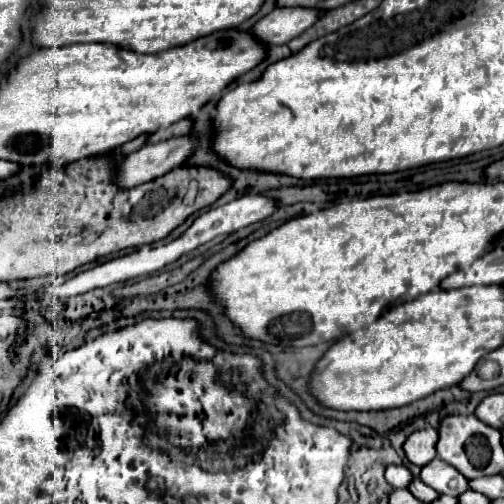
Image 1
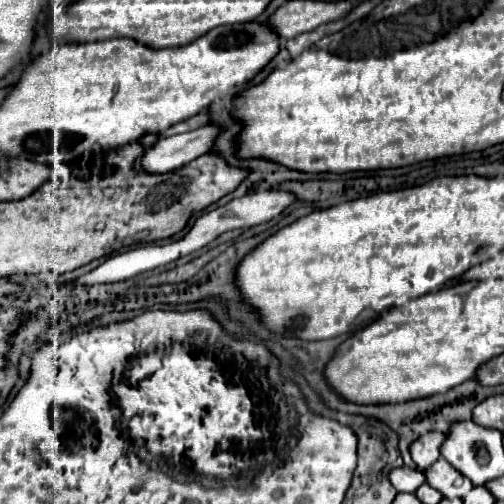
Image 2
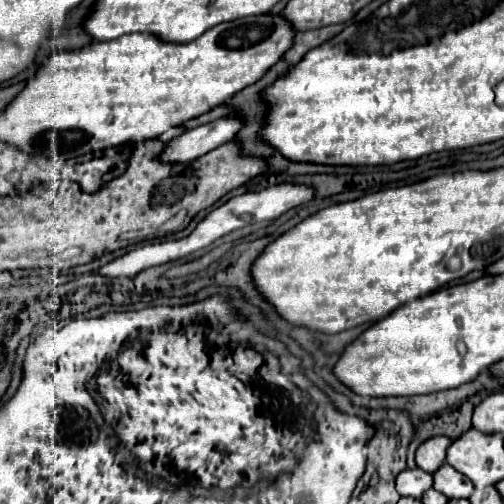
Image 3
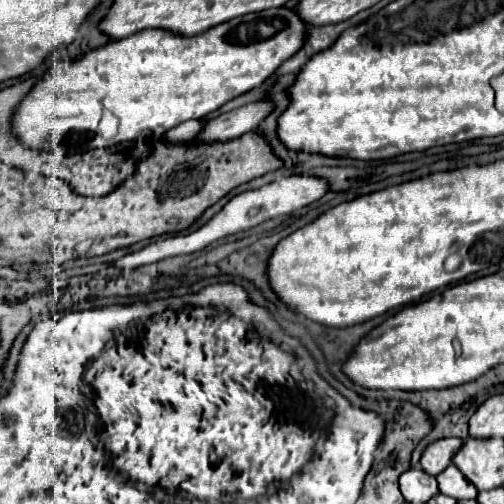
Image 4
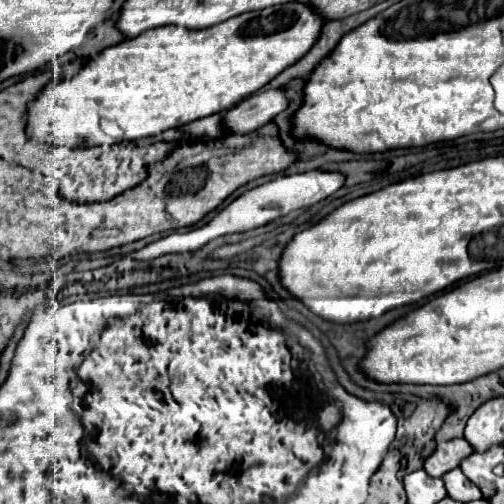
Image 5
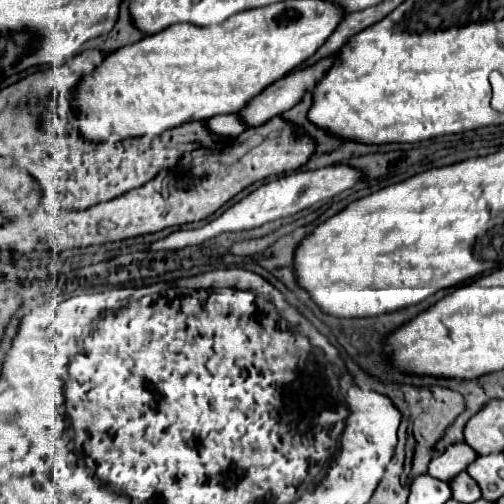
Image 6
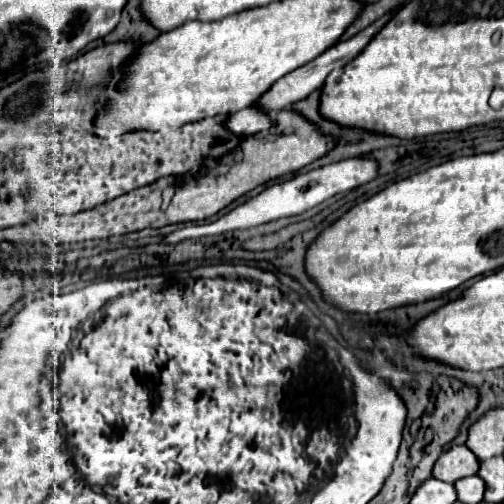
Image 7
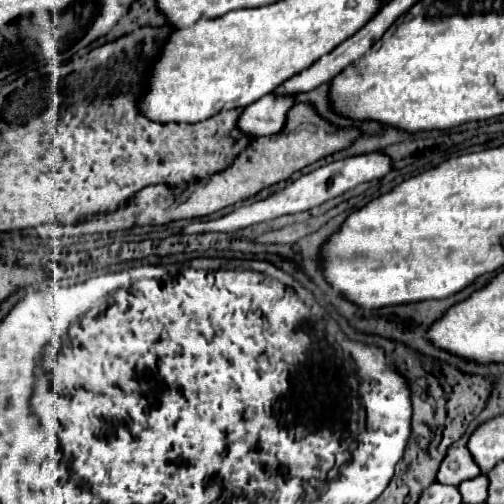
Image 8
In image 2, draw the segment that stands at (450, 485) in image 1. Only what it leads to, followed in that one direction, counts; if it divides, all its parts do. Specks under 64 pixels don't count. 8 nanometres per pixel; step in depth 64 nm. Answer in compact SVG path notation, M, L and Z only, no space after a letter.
M440 458L438 464L432 464L424 474L428 476L428 484L446 498L464 498L472 490L472 482L454 470L444 458Z

